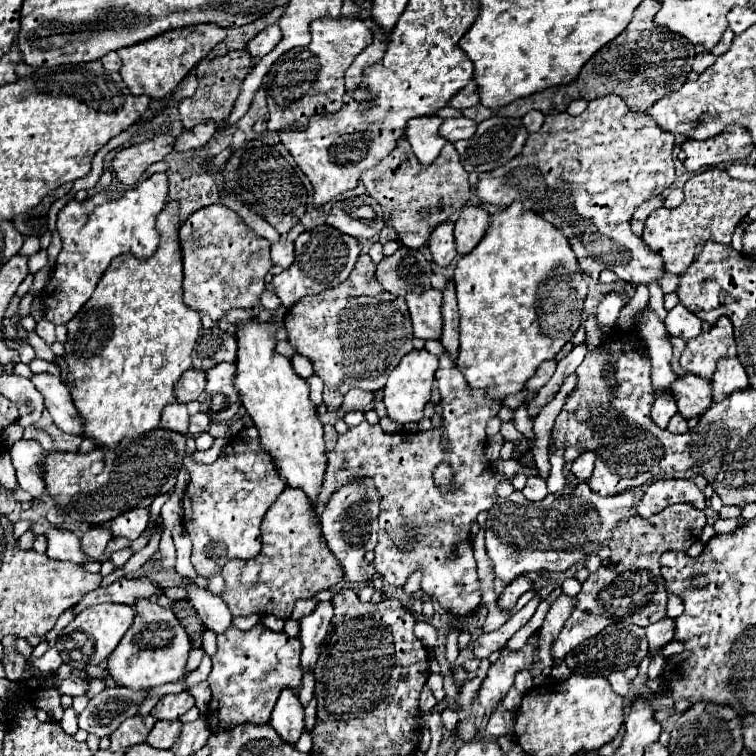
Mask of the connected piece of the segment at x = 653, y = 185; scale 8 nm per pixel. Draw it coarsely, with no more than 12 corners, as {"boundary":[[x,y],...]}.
{"boundary":[[618,95],[546,115],[474,197],[520,201],[580,269],[660,283],[630,231],[674,135]]}

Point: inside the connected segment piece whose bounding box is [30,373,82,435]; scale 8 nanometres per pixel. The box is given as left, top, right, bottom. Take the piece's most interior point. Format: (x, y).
(56, 396)

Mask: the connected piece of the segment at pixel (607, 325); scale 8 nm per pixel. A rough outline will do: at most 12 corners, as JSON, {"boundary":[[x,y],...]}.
{"boundary":[[622,293],[600,299],[596,321],[612,329],[622,307]]}

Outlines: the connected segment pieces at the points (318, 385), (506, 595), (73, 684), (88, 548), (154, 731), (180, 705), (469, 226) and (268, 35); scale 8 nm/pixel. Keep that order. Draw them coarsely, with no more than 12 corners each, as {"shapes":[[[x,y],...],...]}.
{"shapes":[[[312,375],[308,379],[310,399],[322,403],[322,379]],[[518,575],[504,587],[498,607],[514,607],[522,593],[530,591],[532,583],[526,575]],[[72,675],[58,683],[62,695],[86,695],[88,681]],[[108,523],[92,525],[82,535],[82,549],[96,561],[112,531]],[[156,721],[146,743],[170,749],[182,721]],[[188,691],[164,695],[154,719],[180,719],[194,705]],[[466,205],[456,219],[460,255],[470,253],[490,227],[490,213]],[[274,25],[250,39],[246,49],[262,57],[276,47],[282,31]]]}

